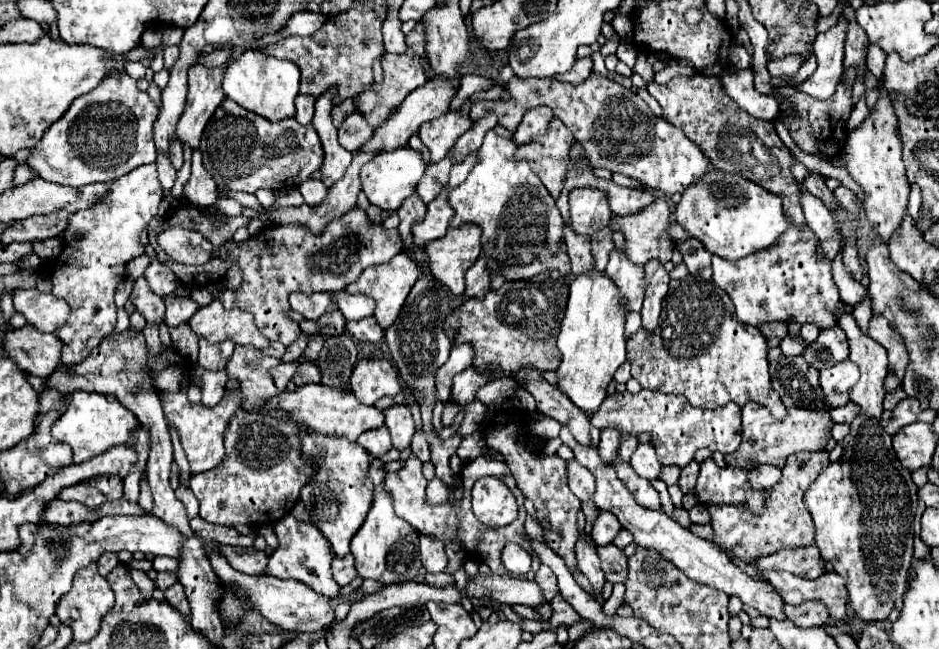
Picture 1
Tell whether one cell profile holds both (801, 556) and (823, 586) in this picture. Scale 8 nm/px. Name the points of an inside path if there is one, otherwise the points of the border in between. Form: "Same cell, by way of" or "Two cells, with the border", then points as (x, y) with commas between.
Two cells, with the border (759, 572), (776, 570), (777, 572), (788, 572), (809, 580), (817, 579), (820, 575), (825, 574), (825, 572)

